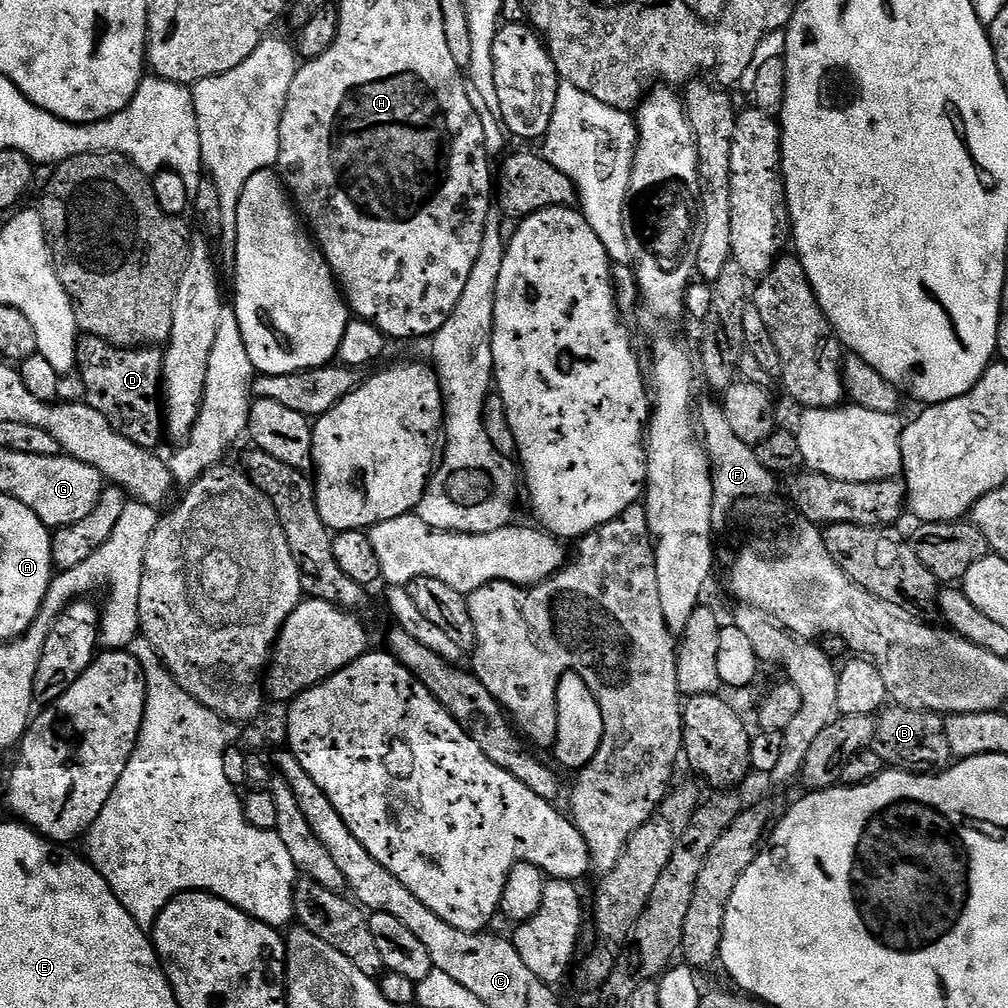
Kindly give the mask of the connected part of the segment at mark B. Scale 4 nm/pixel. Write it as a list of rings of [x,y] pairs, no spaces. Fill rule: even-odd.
[[[899,706],[885,707],[879,713],[876,722],[874,751],[884,759],[885,765],[896,770],[911,770],[917,774],[932,774],[937,770],[943,770],[949,767],[954,760],[950,750],[950,742],[946,742],[944,721],[945,717],[939,712],[923,712],[922,710],[910,710]]]

